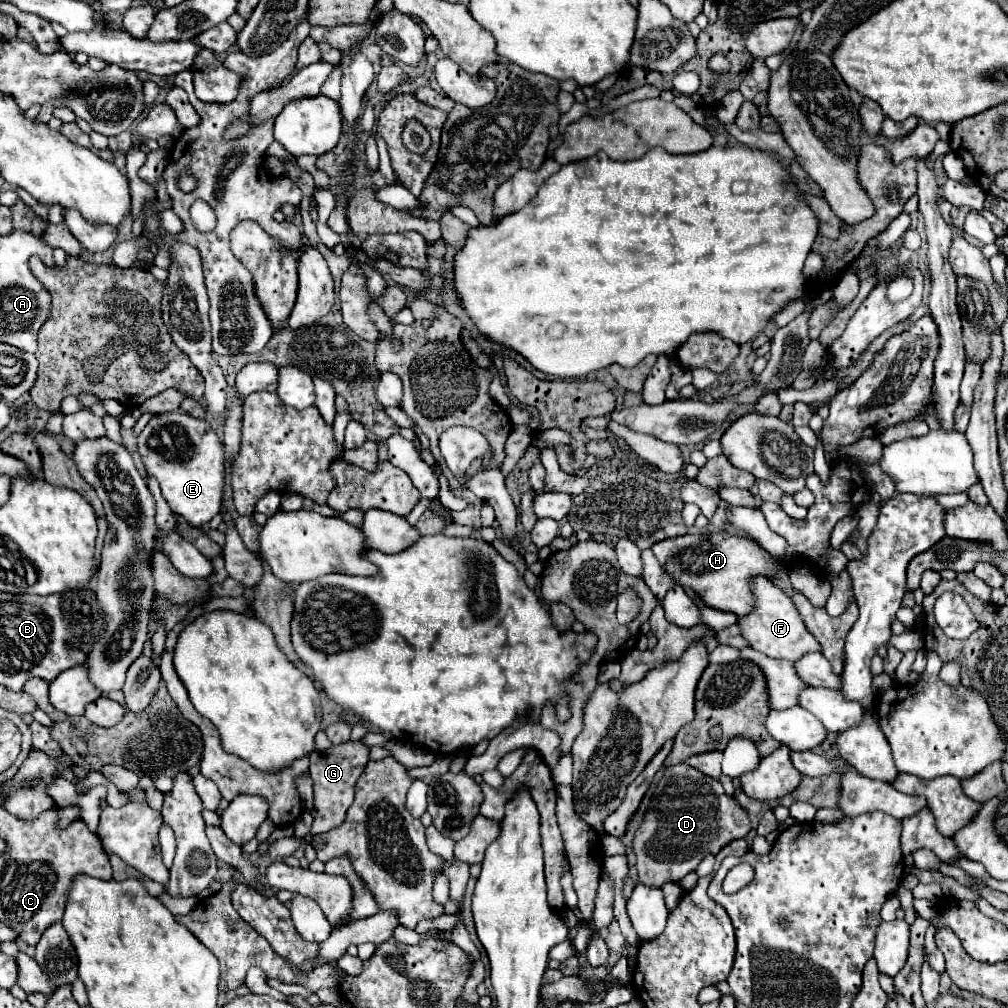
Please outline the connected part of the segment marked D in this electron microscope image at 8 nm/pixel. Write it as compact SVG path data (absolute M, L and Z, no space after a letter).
M687 763L667 767L655 785L653 797L649 799L647 811L633 837L639 879L659 887L671 879L681 881L687 873L697 869L703 853L717 855L717 851L729 843L729 835L735 837L735 817L749 815L737 801L725 795L717 779L705 777Z

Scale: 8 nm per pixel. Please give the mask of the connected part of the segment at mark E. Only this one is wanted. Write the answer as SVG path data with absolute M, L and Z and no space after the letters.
M179 411L157 415L139 435L139 455L147 475L159 481L163 499L175 513L183 515L187 523L203 527L221 511L225 455L217 433L205 419L195 419Z

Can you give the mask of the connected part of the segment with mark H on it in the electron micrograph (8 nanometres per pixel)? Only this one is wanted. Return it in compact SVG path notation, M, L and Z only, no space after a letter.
M727 533L671 537L655 543L651 549L663 569L677 581L677 585L691 587L707 607L735 615L749 613L753 605L749 579L755 575L767 577L775 573L771 557L757 543Z

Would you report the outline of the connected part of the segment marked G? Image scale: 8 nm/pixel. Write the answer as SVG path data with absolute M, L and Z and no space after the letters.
M347 741L335 747L329 747L325 751L315 751L309 755L311 765L309 765L309 775L313 779L313 789L315 789L315 821L311 827L311 835L317 833L325 833L337 825L341 825L341 821L345 819L345 813L349 809L349 805L353 803L353 787L357 777L363 773L367 761L369 761L369 749L357 741Z

